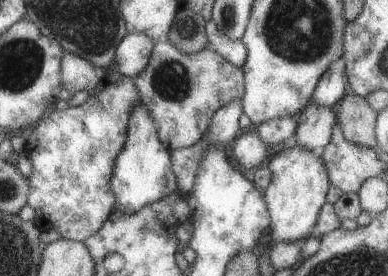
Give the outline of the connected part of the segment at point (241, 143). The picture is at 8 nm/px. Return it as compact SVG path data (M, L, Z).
M252 127L245 133L241 133L229 148L234 163L247 173L257 168L270 151Z

